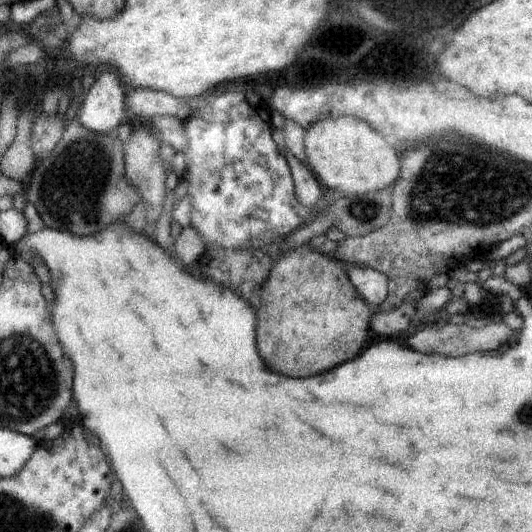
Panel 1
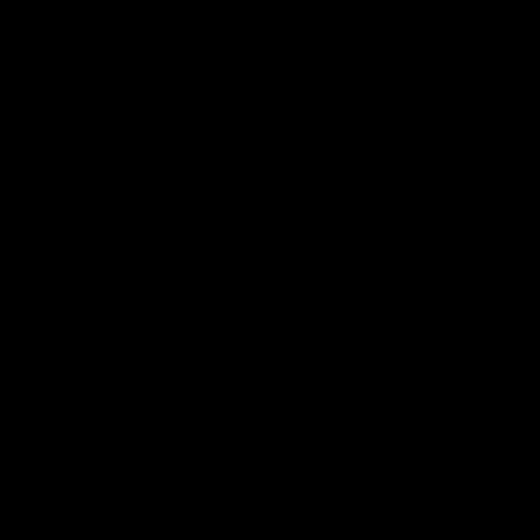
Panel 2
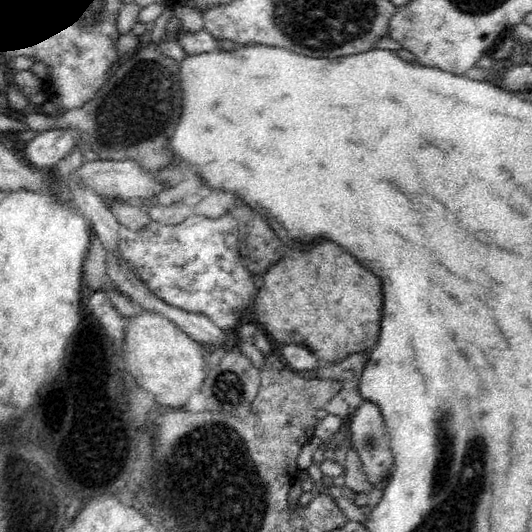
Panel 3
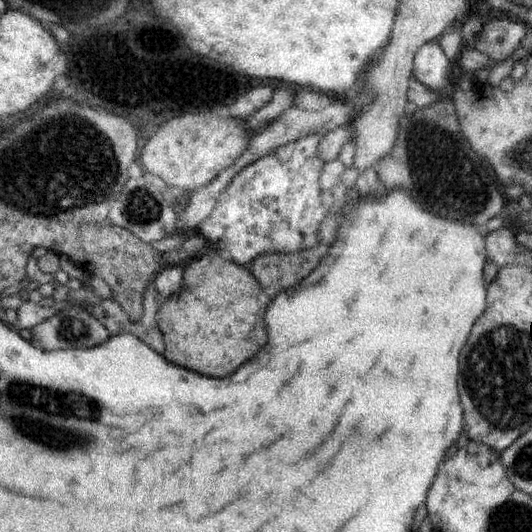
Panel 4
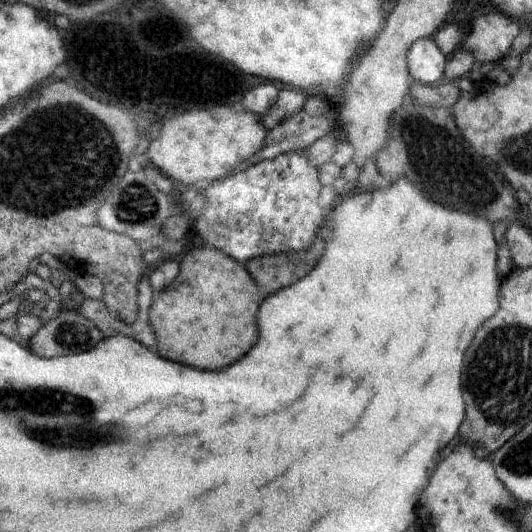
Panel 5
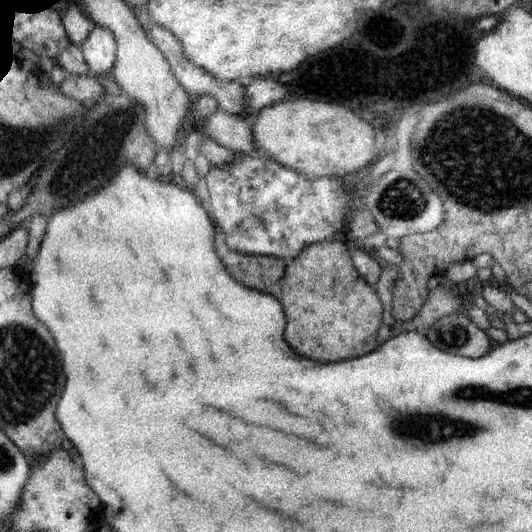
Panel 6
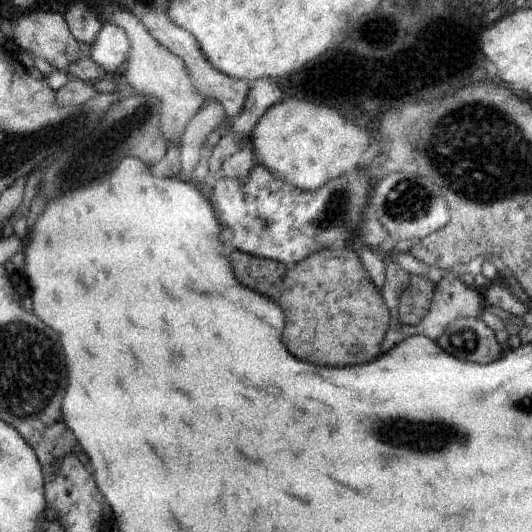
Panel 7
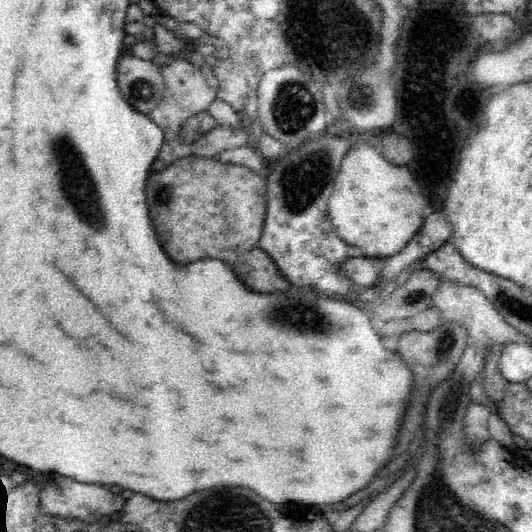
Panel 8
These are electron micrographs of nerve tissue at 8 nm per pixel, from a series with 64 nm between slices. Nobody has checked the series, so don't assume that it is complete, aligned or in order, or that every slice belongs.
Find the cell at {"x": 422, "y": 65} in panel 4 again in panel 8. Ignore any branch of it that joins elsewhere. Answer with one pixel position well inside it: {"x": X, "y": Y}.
{"x": 518, "y": 360}

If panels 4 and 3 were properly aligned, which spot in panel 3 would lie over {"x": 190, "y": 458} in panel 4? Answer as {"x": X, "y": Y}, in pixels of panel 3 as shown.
{"x": 468, "y": 293}

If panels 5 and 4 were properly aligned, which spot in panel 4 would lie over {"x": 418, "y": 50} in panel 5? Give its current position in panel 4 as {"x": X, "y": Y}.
{"x": 425, "y": 48}

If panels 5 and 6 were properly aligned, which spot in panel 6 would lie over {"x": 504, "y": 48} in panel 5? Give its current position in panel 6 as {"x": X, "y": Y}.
{"x": 22, "y": 40}

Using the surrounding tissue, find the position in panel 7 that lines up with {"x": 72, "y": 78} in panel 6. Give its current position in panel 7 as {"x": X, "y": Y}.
{"x": 76, "y": 84}

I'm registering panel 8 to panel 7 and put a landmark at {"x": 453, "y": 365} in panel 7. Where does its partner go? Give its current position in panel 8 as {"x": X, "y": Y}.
{"x": 125, "y": 107}

